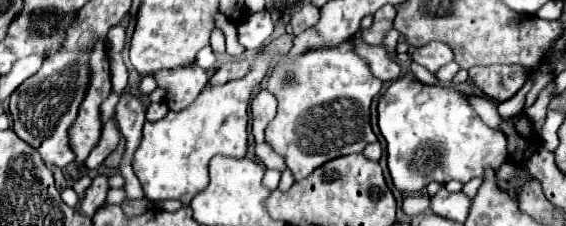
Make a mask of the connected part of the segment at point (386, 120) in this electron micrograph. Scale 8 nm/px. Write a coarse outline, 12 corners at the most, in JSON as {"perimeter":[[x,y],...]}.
{"perimeter":[[396,78],[378,124],[392,182],[468,182],[508,158],[462,90]]}

